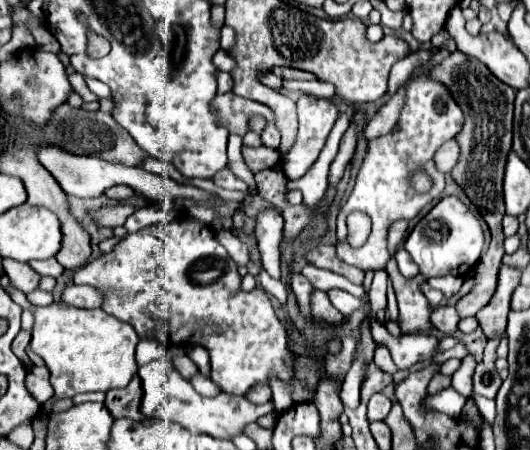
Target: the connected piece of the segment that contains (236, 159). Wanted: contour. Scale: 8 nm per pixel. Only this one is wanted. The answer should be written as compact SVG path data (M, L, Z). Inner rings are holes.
M230 134L227 144L228 164L231 172L242 179L249 186L252 195L256 195L256 183L254 174L249 170L242 157L242 137L237 134Z

